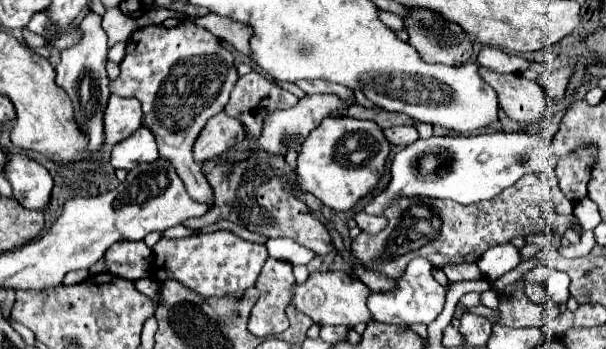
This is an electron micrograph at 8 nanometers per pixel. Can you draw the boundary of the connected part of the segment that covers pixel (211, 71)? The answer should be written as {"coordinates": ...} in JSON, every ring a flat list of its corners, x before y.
{"coordinates":[[180,21,176,27,162,27,162,25,148,25,132,33,132,37,126,41,126,57,120,63,120,75,110,81,110,93,122,95,122,97,136,97,142,103,142,125,152,131,158,143,158,153,172,161,174,167,180,171,180,177,184,179,188,193,202,203,214,203,214,193,210,183,200,171,200,165,194,163,192,157,192,147,194,141,198,139,200,131,204,129,206,121,220,113,228,99,230,91,234,89,238,81,238,73,234,67,234,57,232,53,220,43,218,37,214,37,208,29,190,23,190,21]]}

